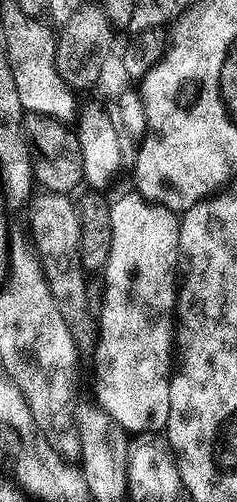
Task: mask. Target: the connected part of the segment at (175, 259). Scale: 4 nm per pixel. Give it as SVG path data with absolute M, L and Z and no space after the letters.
M137 193L122 195L118 200L110 203L110 216L112 217L112 249L108 253L108 261L104 278L106 278L106 292L101 292L102 310L97 316L98 337L92 347L94 355L94 395L97 406L106 411L114 419L115 423L127 433L133 431L150 431L153 427L165 428L168 421L168 389L172 374L172 352L176 347L176 272L180 267L178 254L178 224L179 216L175 212L161 207L158 203L150 203Z

